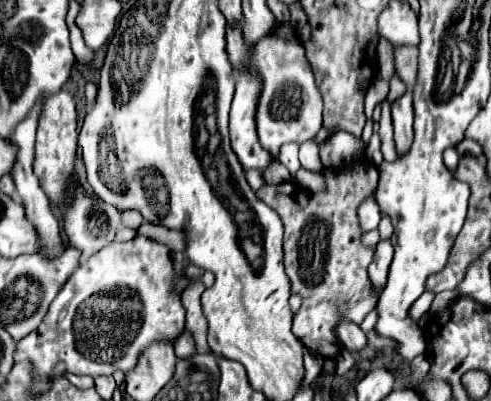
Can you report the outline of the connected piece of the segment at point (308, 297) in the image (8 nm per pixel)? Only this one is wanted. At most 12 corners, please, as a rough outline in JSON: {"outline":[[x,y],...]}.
{"outline":[[377,166],[323,168],[255,194],[283,226],[283,264],[303,298],[293,334],[339,352],[339,316],[361,324],[375,248],[357,208]]}

